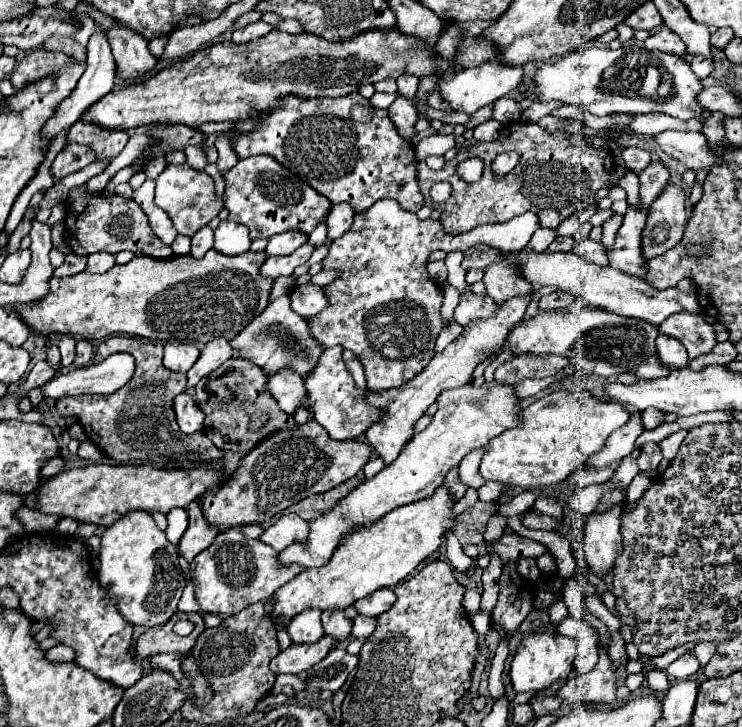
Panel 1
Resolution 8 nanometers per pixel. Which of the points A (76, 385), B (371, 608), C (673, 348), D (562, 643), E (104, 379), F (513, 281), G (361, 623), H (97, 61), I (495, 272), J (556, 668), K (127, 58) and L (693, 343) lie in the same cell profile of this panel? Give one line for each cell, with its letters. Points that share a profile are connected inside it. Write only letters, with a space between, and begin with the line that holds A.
A E
B
C
D J
F I
G
H
K
L

